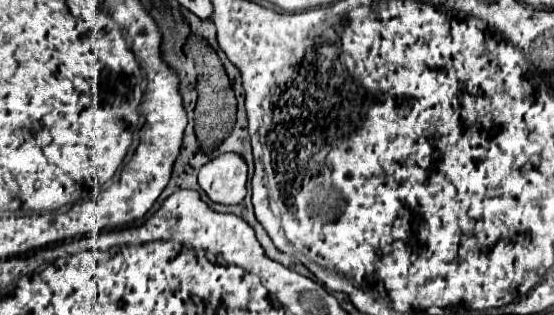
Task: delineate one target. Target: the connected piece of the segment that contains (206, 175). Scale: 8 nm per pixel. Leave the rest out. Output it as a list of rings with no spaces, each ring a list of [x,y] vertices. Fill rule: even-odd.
[[[224,153],[206,163],[198,173],[198,183],[214,203],[238,205],[246,197],[248,169],[240,155]]]

